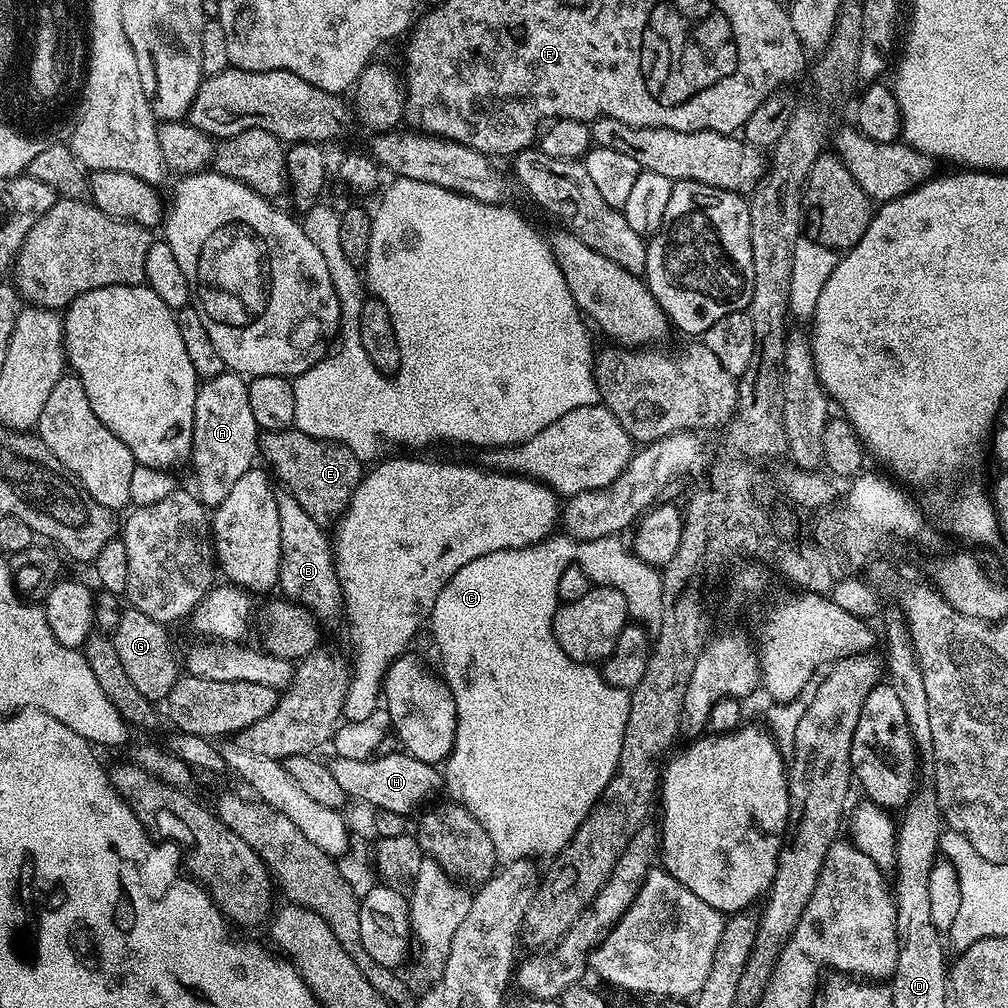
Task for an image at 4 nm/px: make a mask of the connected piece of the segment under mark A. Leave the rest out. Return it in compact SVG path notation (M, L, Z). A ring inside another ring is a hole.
M225 370L196 389L190 491L204 507L215 510L233 489L234 482L254 468L255 460L258 460L258 429L250 410L245 377Z

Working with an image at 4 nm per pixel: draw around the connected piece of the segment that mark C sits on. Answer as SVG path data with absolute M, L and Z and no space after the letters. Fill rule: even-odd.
M546 539L525 548L503 548L497 552L482 554L474 558L474 562L462 566L462 570L458 570L458 574L454 574L454 578L450 578L446 586L442 586L442 594L438 594L438 602L434 602L432 607L430 628L432 624L432 636L440 647L440 660L444 663L442 675L450 686L456 703L456 737L452 753L442 768L442 780L446 785L446 792L452 795L449 797L468 810L485 828L493 843L493 850L504 862L537 858L536 856L557 856L568 845L570 838L574 838L578 826L582 826L582 822L588 819L602 790L606 790L618 766L622 750L622 734L632 701L629 689L610 686L610 682L604 680L603 671L599 667L571 660L554 638L552 623L559 601L559 578L562 577L562 571L573 565L570 558L576 560L576 552L578 546L552 544Z

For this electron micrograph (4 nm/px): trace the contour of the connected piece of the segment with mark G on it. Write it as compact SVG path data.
M131 606L125 607L118 618L118 626L110 634L110 639L114 642L114 650L118 650L118 659L122 661L122 666L126 669L126 678L134 682L138 689L138 694L142 694L146 699L153 702L163 701L174 686L174 682L182 675L181 665L176 665L176 656L172 653L172 648L168 642L169 630L163 623L155 621L154 618L147 617L146 614Z

